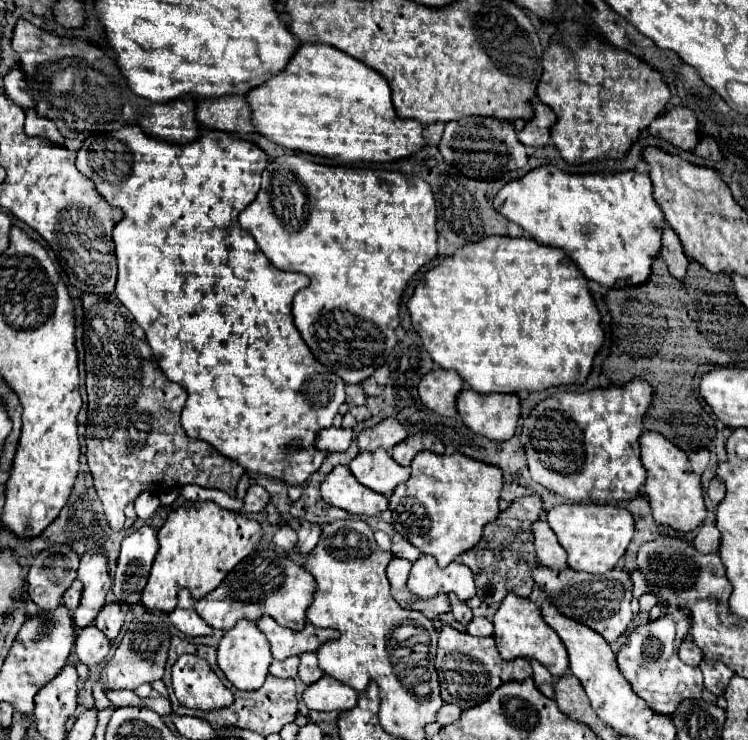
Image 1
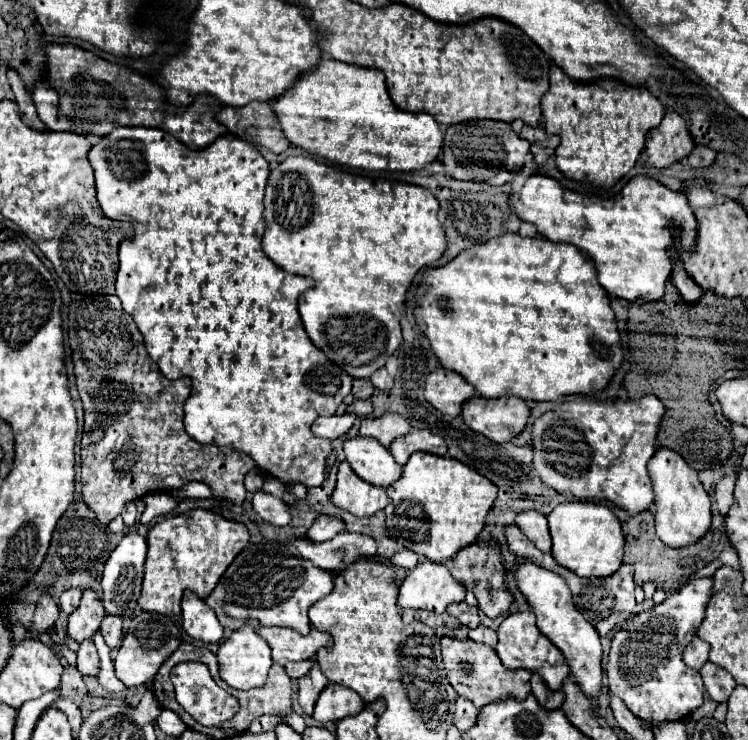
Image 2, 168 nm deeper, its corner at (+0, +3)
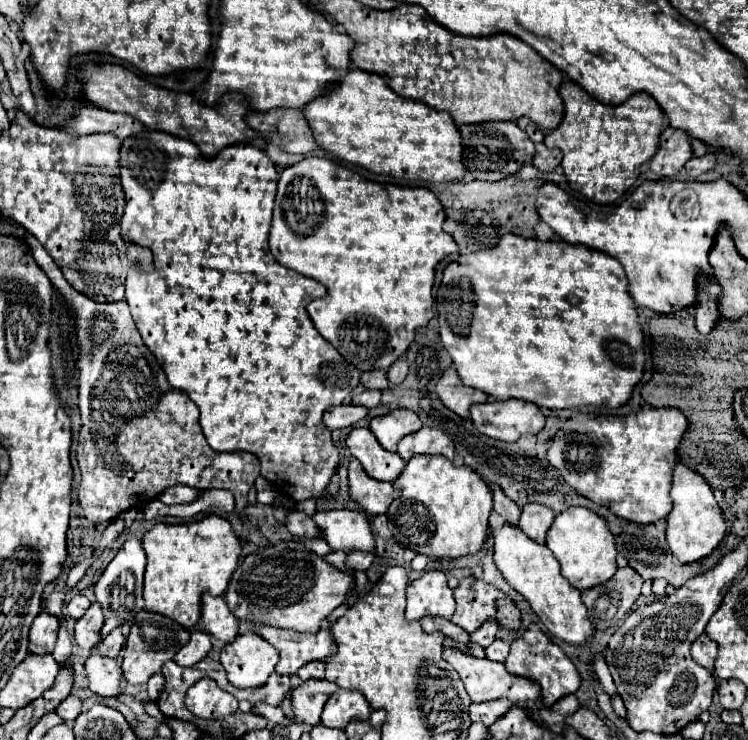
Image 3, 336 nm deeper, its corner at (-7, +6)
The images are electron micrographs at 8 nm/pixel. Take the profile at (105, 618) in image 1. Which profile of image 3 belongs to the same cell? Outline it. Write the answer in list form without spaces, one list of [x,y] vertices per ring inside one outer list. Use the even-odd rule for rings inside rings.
[[[117,627],[117,629],[113,629],[113,631],[97,645],[97,649],[99,649],[99,653],[105,655],[105,657],[117,657],[119,651],[121,651],[121,647],[123,647],[123,641],[125,641],[125,637],[123,637],[123,633],[121,633],[121,627]]]

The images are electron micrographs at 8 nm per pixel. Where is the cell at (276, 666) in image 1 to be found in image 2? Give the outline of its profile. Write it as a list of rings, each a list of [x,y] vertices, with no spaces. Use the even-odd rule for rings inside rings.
[[[302,660],[302,662],[292,662],[292,664],[286,664],[286,672],[290,678],[300,678],[304,676],[312,666],[312,660]]]

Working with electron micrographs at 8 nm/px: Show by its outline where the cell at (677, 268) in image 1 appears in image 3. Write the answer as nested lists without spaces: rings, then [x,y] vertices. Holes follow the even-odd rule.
[[[717,281],[701,285],[699,303],[695,307],[695,319],[697,319],[697,329],[703,335],[707,335],[721,319],[719,317],[719,297],[721,297],[721,287],[717,285]]]

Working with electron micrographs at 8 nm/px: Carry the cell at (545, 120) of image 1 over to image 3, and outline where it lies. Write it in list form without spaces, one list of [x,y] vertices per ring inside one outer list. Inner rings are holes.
[[[543,143],[537,147],[537,153],[533,157],[533,165],[539,169],[539,171],[555,171],[561,163],[561,153],[557,151],[549,151]]]

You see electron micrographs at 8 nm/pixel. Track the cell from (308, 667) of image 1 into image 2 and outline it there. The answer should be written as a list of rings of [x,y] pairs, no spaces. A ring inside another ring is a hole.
[[[314,662],[312,668],[310,668],[310,672],[298,680],[300,706],[304,708],[306,714],[312,714],[312,710],[314,710],[314,702],[316,702],[318,694],[322,692],[322,688],[326,688],[326,684],[330,684],[330,680],[320,672],[318,662]]]

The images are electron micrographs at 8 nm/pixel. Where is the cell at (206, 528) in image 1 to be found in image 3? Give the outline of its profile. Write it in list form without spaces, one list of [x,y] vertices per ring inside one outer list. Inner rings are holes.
[[[209,515],[187,525],[157,523],[143,535],[141,541],[147,555],[143,589],[145,609],[171,617],[185,629],[195,627],[201,617],[203,593],[219,597],[227,591],[231,575],[239,565],[239,537],[225,519]]]

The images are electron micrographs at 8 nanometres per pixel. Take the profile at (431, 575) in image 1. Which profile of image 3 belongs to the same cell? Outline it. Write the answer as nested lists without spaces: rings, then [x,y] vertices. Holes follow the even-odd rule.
[[[425,571],[407,587],[407,621],[417,621],[425,615],[439,615],[449,619],[453,611],[455,599],[443,571]]]

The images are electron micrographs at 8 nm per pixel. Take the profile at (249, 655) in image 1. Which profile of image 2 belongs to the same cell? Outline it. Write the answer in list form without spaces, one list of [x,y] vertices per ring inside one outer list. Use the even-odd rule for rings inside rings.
[[[242,626],[232,632],[232,636],[220,644],[218,652],[218,668],[220,668],[220,678],[238,690],[250,690],[250,688],[260,688],[266,682],[266,674],[272,666],[270,658],[270,648],[264,638],[258,636],[258,632],[252,626]]]

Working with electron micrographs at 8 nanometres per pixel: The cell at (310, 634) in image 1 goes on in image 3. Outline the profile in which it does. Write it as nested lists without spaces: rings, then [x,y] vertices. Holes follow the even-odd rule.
[[[263,625],[259,629],[259,635],[279,651],[281,659],[275,667],[275,673],[279,675],[295,675],[297,669],[305,663],[325,661],[337,653],[335,639],[325,629],[319,633],[297,633]]]

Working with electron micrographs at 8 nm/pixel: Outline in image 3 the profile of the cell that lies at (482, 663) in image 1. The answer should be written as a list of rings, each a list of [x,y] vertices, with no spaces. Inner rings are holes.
[[[445,649],[443,659],[459,673],[461,681],[465,683],[465,689],[471,697],[473,703],[483,703],[483,701],[493,701],[493,699],[509,699],[515,705],[527,705],[539,699],[539,687],[533,681],[527,681],[525,677],[515,677],[505,671],[503,665],[487,659],[477,659],[471,655],[461,653],[459,649]]]

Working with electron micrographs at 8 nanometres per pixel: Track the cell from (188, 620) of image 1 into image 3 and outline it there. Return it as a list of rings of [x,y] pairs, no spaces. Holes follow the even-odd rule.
[[[203,597],[203,607],[201,607],[201,627],[205,633],[231,643],[239,635],[239,621],[227,607],[223,597]]]

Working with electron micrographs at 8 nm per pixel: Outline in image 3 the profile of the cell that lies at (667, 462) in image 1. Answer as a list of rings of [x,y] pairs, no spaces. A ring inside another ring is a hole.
[[[677,463],[673,471],[671,497],[673,497],[673,511],[667,517],[667,543],[673,557],[685,565],[711,555],[727,533],[723,513],[713,497],[711,487],[705,483],[705,479],[699,473],[685,467],[683,463]]]

